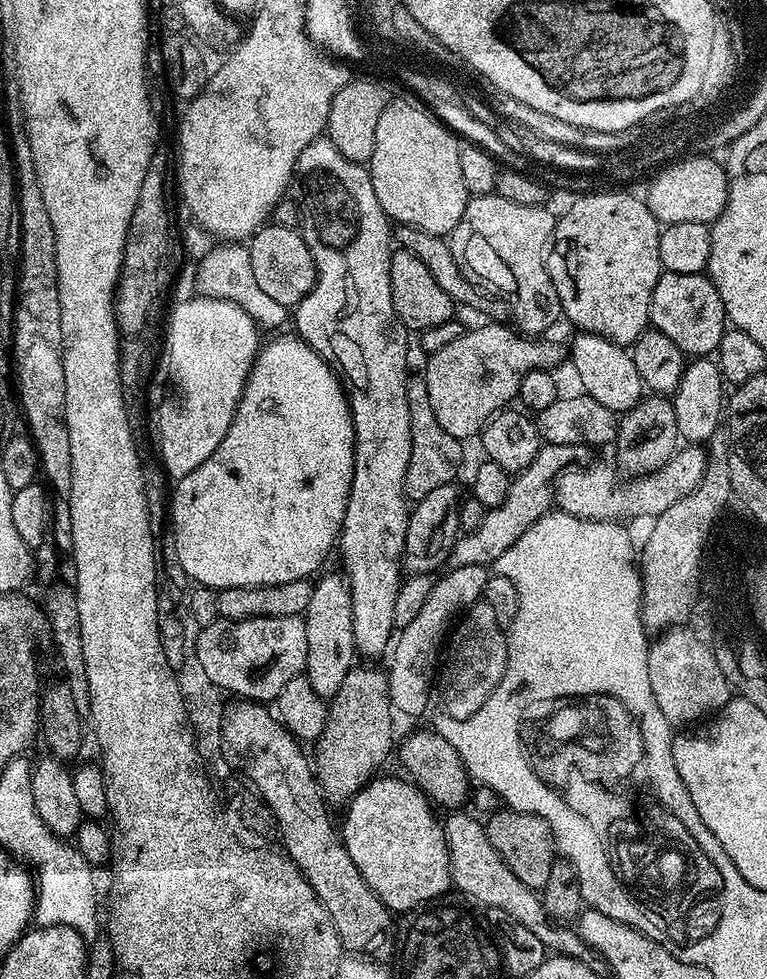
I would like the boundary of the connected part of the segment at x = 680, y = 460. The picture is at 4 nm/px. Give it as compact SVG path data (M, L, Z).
M684 446L649 476L623 478L624 480L616 477L617 469L611 463L592 462L584 467L576 466L556 477L554 504L559 511L570 516L581 516L583 520L629 522L635 516L655 518L698 487L706 470L707 456L703 447Z

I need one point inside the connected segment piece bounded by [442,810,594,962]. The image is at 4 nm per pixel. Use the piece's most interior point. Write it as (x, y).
(478, 871)

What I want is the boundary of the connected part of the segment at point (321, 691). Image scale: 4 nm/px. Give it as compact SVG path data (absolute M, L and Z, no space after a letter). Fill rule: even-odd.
M323 573L314 583L309 605L302 617L306 626L307 656L304 675L320 697L331 700L356 659L353 642L353 602L343 573Z

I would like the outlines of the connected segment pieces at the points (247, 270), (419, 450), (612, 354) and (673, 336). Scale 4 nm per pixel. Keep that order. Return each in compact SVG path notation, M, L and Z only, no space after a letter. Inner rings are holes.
M222 242L211 248L205 256L199 257L196 268L196 292L201 296L209 296L210 298L218 298L219 300L229 300L238 306L242 306L242 310L246 310L246 314L250 314L250 318L254 318L254 322L261 329L280 328L284 323L289 323L290 310L286 306L282 306L282 302L277 302L274 298L269 298L265 292L258 287L258 281L254 278L254 269L250 267L250 254L247 247L240 242Z
M409 375L406 382L406 402L410 402L410 422L412 423L412 445L410 446L410 466L406 466L406 482L404 492L409 501L417 502L426 498L430 490L438 490L438 486L453 483L460 472L460 463L464 460L464 447L442 426L438 426L438 418L434 418L434 410L430 406L430 393L426 390L423 375Z
M580 332L572 340L572 352L570 348L570 364L580 379L579 386L595 402L600 402L615 414L623 414L645 395L646 389L640 380L638 366L634 366L632 353L627 347L615 344L613 340L607 340L601 336L595 336L589 332Z
M664 272L661 274L652 291L652 301L650 302L648 315L651 327L658 329L662 334L666 334L666 338L670 338L670 342L674 342L681 352L692 358L704 358L715 353L722 334L726 330L726 317L722 306L722 298L707 275L698 272L694 274Z

